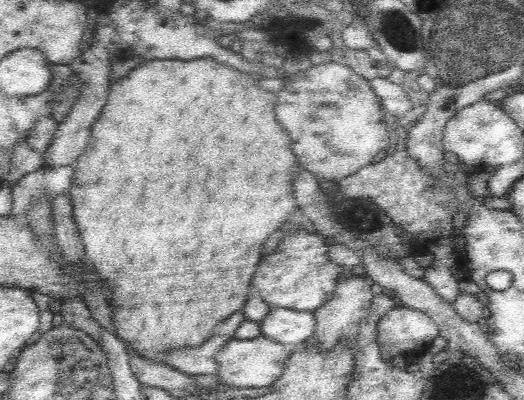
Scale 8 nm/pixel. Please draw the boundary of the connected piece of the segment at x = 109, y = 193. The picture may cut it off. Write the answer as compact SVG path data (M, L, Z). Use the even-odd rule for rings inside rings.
M214 58L143 60L126 77L111 84L109 96L106 106L92 125L86 149L74 164L73 181L68 193L72 199L73 219L86 246L86 258L112 292L110 306L114 312L115 334L123 343L129 344L136 354L156 360L160 352L195 347L206 342L224 318L236 310L242 310L244 302L248 300L246 290L250 286L254 268L262 258L266 238L282 224L290 222L292 212L298 211L293 195L293 180L300 168L292 151L288 131L274 116L277 93L262 89L258 76L220 64Z

